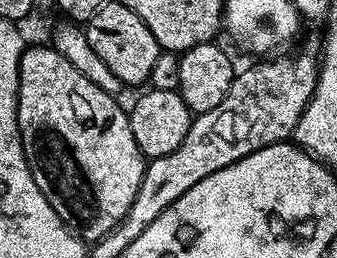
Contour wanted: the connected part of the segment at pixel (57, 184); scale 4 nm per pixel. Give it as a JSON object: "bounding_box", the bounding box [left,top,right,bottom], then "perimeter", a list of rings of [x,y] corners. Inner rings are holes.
{"bounding_box":[16,46,146,240],"perimeter":[[[51,46],[25,47],[20,55],[20,85],[16,97],[20,141],[30,174],[34,182],[38,182],[38,190],[46,194],[46,202],[54,206],[54,214],[58,214],[81,240],[101,240],[130,210],[146,167],[146,157],[138,150],[138,142],[134,142],[125,105],[123,108],[113,93],[98,90],[90,78],[78,74],[78,70]]]}

